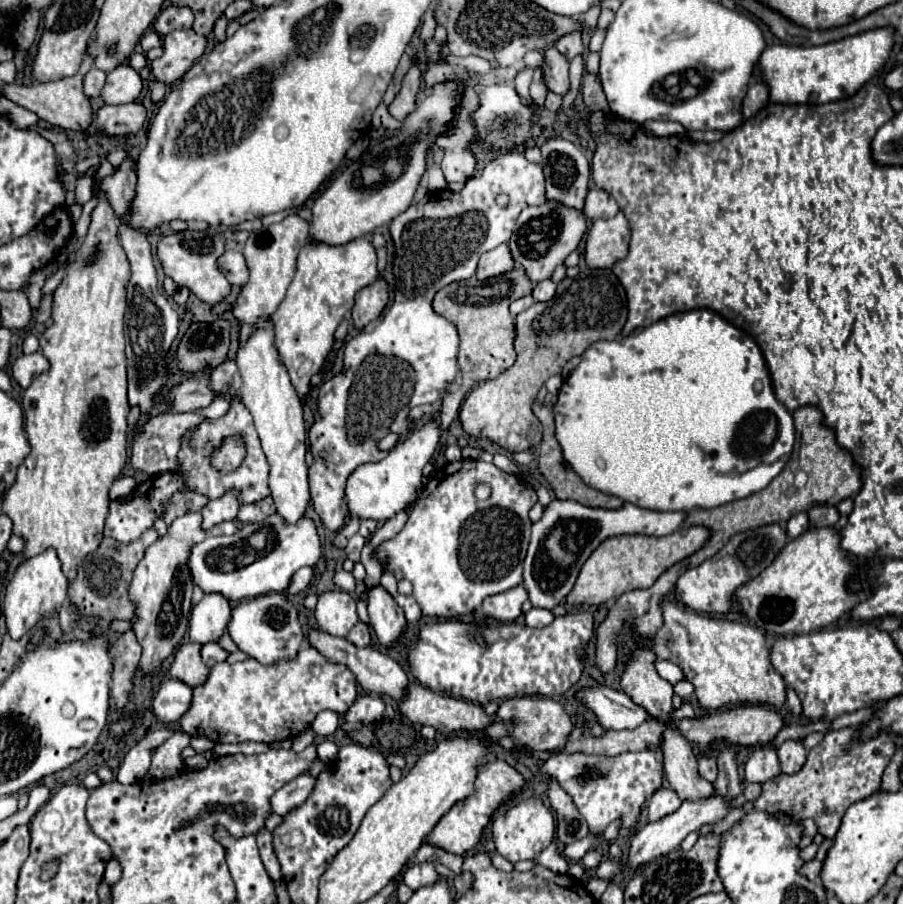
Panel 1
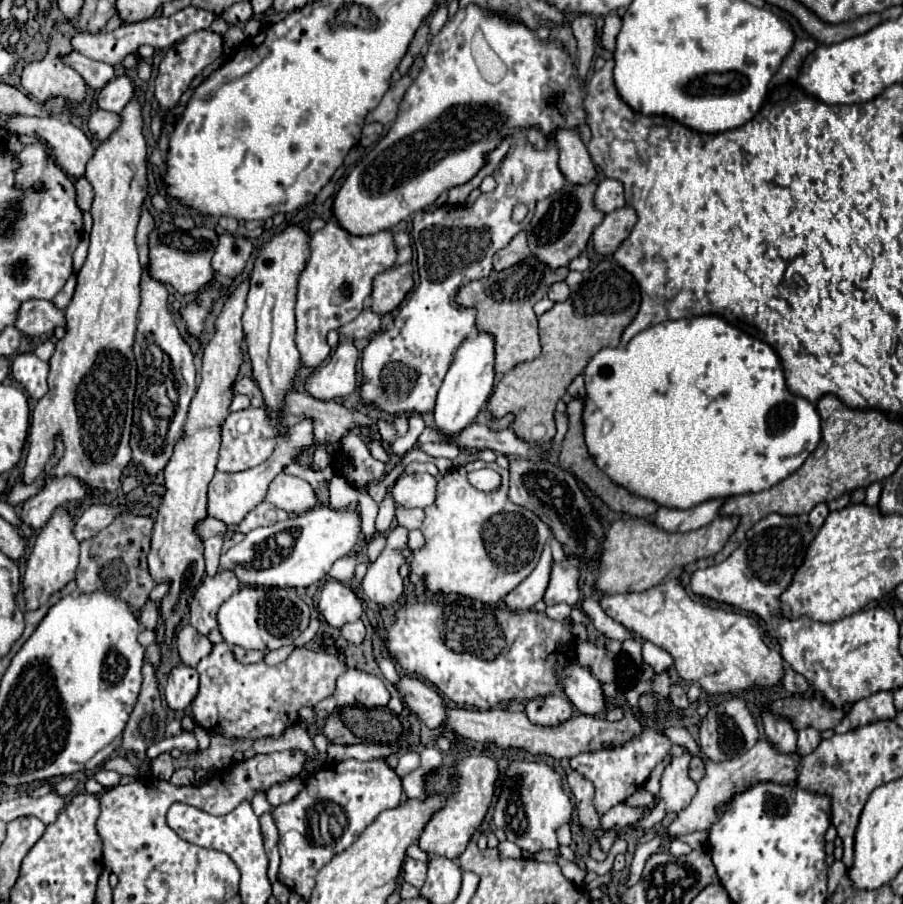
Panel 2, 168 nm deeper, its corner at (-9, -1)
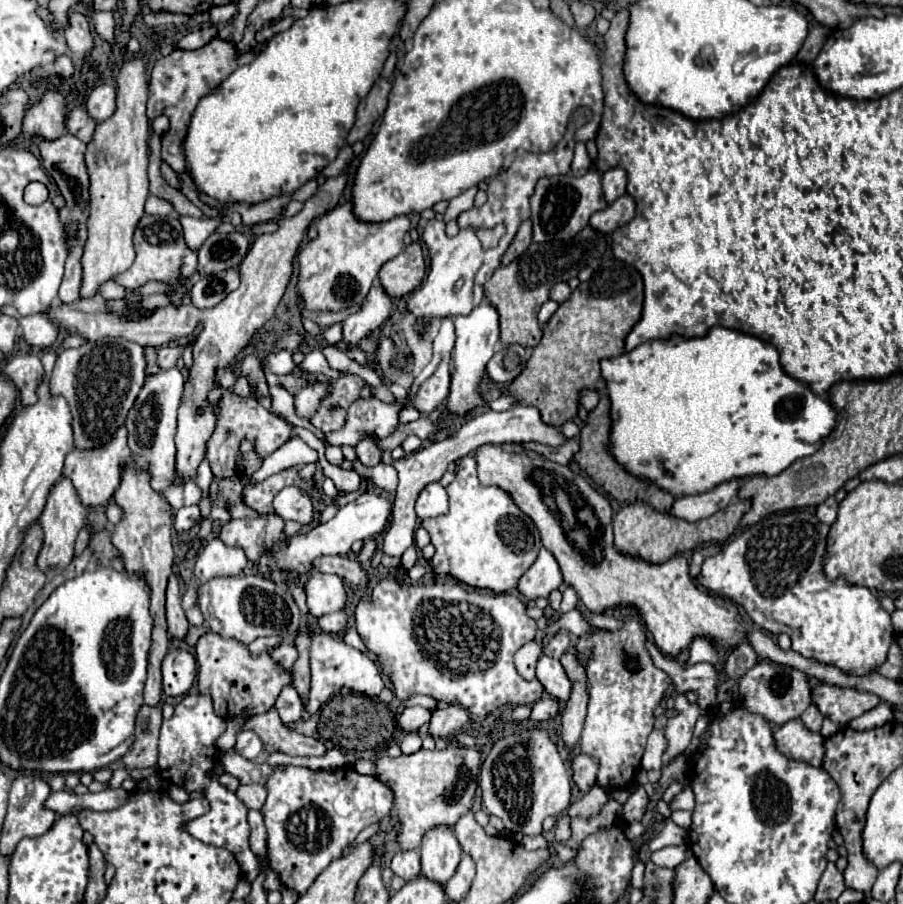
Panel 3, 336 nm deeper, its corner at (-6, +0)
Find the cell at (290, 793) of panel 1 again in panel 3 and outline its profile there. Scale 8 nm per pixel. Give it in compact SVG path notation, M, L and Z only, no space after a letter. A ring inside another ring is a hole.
M241 784L235 794L249 810L261 810L267 798L267 790L261 784Z

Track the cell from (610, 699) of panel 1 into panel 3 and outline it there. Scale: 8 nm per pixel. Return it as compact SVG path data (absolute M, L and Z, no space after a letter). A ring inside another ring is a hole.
M545 654L537 662L537 680L559 702L565 702L567 696L571 694L571 682L567 680L567 676L565 676L559 660L549 658Z

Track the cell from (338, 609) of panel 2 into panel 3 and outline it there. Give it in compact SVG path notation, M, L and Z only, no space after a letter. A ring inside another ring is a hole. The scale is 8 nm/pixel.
M309 572L303 578L303 588L307 596L307 608L313 616L331 614L337 610L343 610L347 594L343 580L335 574L323 574L323 572Z

